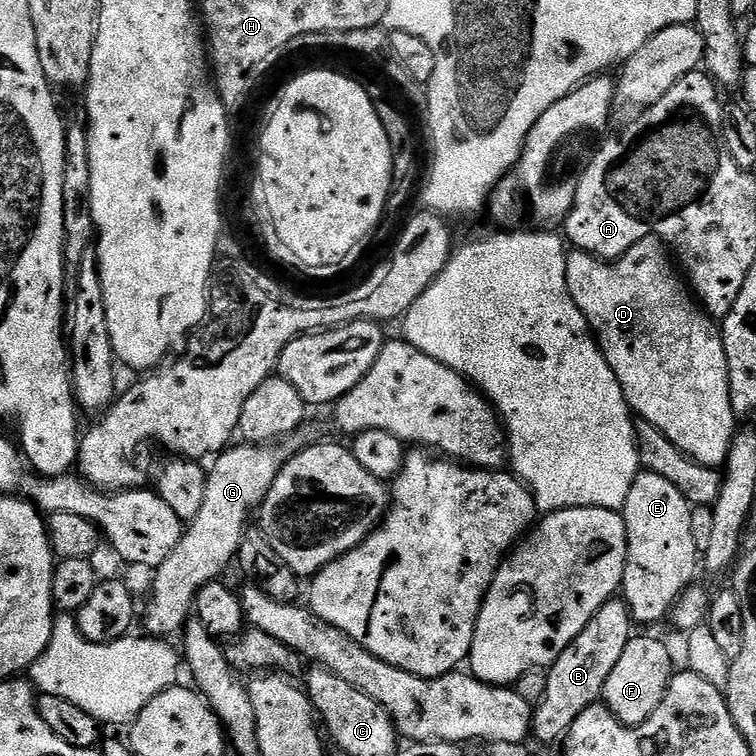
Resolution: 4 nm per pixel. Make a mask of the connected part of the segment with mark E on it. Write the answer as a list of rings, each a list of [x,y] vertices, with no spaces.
[[[639,471],[634,478],[634,486],[630,486],[630,494],[626,494],[626,502],[622,515],[626,522],[628,535],[628,553],[624,567],[624,583],[622,599],[632,612],[632,619],[637,625],[656,624],[667,617],[676,606],[686,589],[693,583],[698,572],[698,549],[694,542],[694,533],[690,531],[690,518],[693,505],[674,486],[674,482],[666,482],[662,474]]]

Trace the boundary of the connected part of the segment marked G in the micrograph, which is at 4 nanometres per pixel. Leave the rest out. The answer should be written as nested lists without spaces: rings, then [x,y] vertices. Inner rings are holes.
[[[293,434],[282,446],[238,444],[226,448],[208,468],[206,494],[198,514],[187,525],[184,537],[174,546],[170,558],[154,569],[152,597],[148,600],[148,613],[143,613],[142,624],[148,627],[152,638],[172,638],[187,625],[194,612],[196,595],[207,584],[219,581],[228,563],[237,559],[251,512],[263,503],[276,475],[288,463],[290,454],[301,451],[299,435]]]

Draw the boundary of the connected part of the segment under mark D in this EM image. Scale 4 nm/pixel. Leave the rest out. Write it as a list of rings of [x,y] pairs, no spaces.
[[[647,236],[645,240],[633,246],[625,256],[611,262],[600,260],[597,256],[592,256],[588,252],[581,252],[579,250],[569,251],[567,257],[566,282],[568,283],[570,294],[574,298],[578,310],[582,310],[582,314],[588,320],[588,326],[592,329],[602,350],[602,354],[610,366],[610,370],[614,370],[614,374],[624,391],[624,397],[626,398],[629,409],[639,419],[654,425],[662,435],[670,438],[670,442],[674,442],[674,446],[678,446],[678,450],[682,450],[686,456],[692,457],[699,464],[707,464],[709,466],[723,465],[724,461],[728,458],[728,451],[732,445],[732,437],[738,431],[738,417],[736,411],[732,409],[732,403],[730,402],[730,386],[728,385],[728,367],[726,366],[726,354],[724,353],[724,337],[721,329],[718,327],[717,321],[709,316],[703,307],[690,295],[685,281],[681,279],[677,269],[674,267],[674,260],[670,255],[669,249],[661,241],[657,240],[656,237]]]

